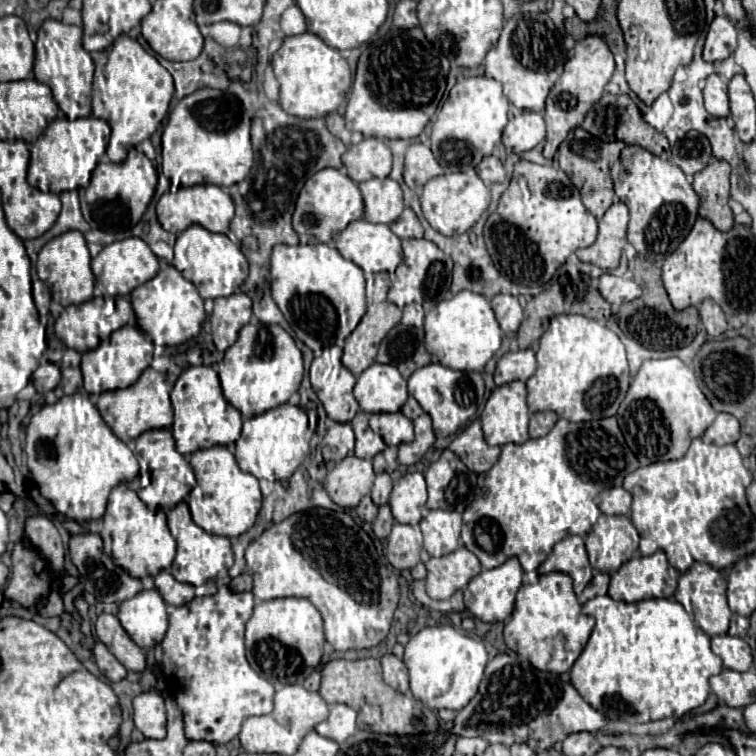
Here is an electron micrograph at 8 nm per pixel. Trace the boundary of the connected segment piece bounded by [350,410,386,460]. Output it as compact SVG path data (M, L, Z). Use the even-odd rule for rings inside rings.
M358 412L354 416L354 420L350 422L354 434L356 434L356 456L358 458L374 458L378 452L382 452L386 448L386 444L382 442L382 438L378 434L372 432L372 428L368 426L368 414L366 412Z

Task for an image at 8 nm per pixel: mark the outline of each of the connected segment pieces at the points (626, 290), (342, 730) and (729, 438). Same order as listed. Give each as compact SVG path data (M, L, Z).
M608 272L600 276L598 290L610 304L630 302L642 294L642 288L632 278L618 278Z
M330 704L330 716L316 726L320 736L344 742L356 732L356 712L346 704Z
M724 412L718 414L714 424L702 434L702 440L706 444L716 444L716 446L736 444L738 438L740 438L740 422L732 414L724 414Z

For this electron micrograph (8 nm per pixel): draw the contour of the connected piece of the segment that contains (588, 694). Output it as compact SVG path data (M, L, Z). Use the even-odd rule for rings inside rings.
M596 570L592 582L577 596L581 604L586 602L582 610L596 620L596 626L586 648L570 670L572 686L582 694L582 698L586 698L586 702L594 710L606 716L608 726L628 726L672 716L682 718L686 712L702 706L710 694L708 678L722 672L722 660L710 650L710 638L702 634L702 630L698 630L680 602L672 598L652 598L634 604L616 602L610 596L604 596L608 592L608 582L610 576Z

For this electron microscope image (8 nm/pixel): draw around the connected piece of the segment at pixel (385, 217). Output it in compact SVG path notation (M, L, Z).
M372 178L368 182L362 182L360 190L364 196L364 206L366 206L364 218L368 222L392 224L402 214L404 210L402 188L396 180Z

